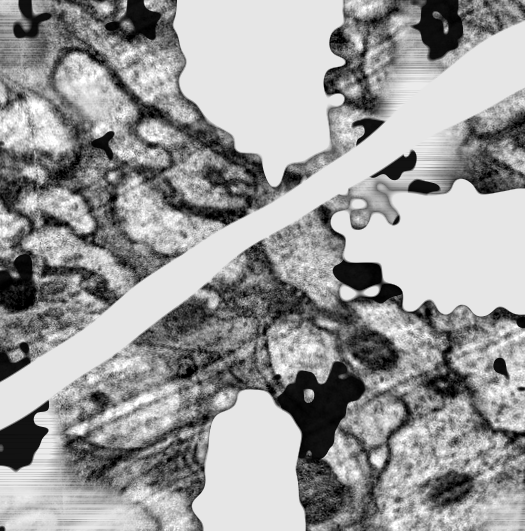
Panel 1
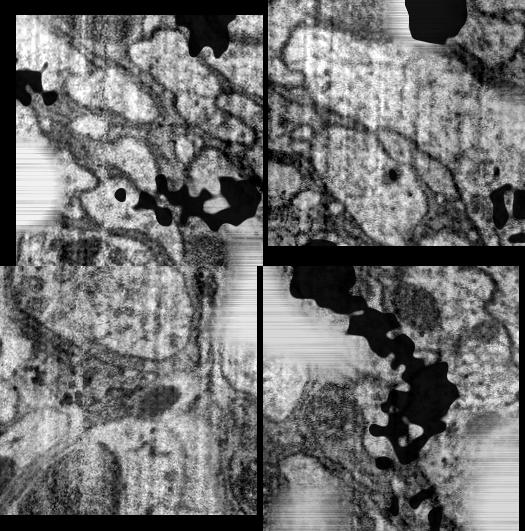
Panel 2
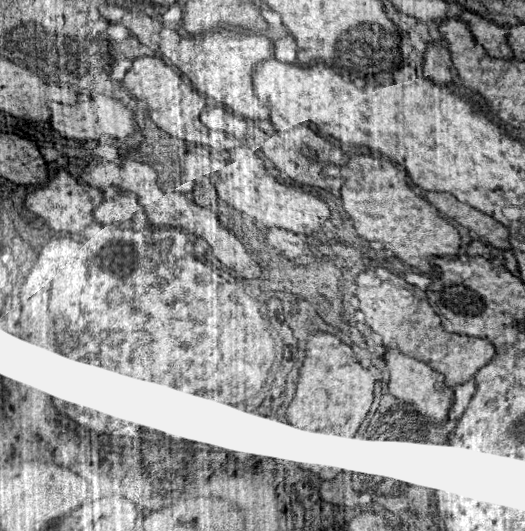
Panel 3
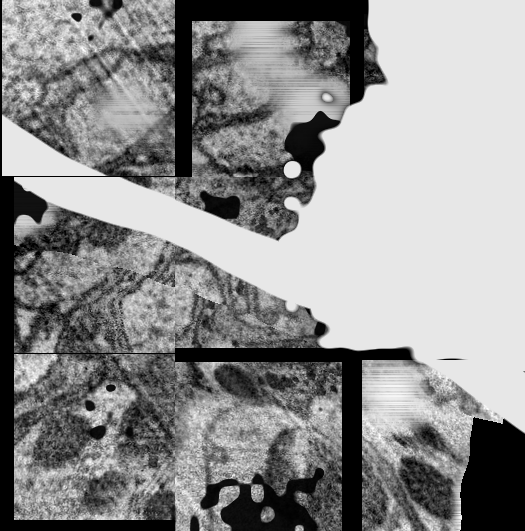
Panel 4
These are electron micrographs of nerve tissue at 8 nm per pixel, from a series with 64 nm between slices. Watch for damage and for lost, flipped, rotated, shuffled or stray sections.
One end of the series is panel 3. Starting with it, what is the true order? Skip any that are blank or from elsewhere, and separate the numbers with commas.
3, 1, 2, 4

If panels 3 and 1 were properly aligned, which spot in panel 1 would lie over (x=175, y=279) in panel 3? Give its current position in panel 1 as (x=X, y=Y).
(x=70, y=309)

